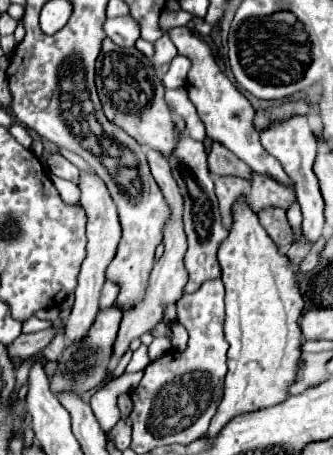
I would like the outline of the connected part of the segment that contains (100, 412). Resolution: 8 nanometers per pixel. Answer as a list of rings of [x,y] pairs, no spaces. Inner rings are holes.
[[[135,372],[135,374],[123,374],[119,378],[109,380],[103,388],[99,388],[93,396],[91,396],[91,410],[95,412],[95,418],[99,422],[99,426],[109,432],[117,422],[119,422],[119,408],[117,408],[117,396],[123,392],[131,392],[139,380],[143,372]]]

